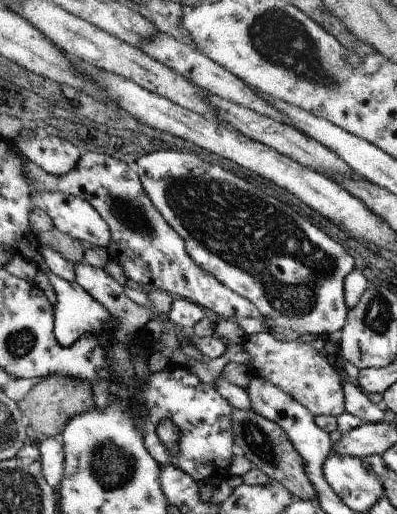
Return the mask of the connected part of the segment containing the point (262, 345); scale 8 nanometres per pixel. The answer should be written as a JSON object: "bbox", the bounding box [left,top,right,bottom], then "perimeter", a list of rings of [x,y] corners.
{"bbox":[243,332,345,417],"perimeter":[[[269,332],[246,335],[243,342],[250,365],[255,376],[289,394],[296,402],[305,406],[315,417],[330,415],[338,417],[344,410],[343,382],[345,376],[340,367],[324,352],[317,350],[311,343],[300,341],[281,342]]]}

